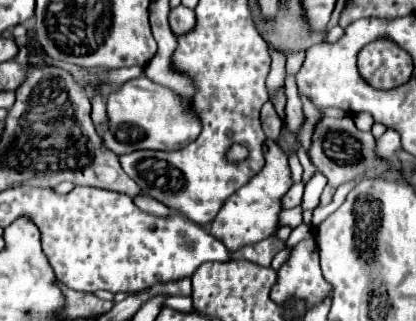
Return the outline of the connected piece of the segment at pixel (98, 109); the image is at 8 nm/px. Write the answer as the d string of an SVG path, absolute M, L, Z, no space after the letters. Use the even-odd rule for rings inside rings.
M95 93L95 97L91 97L91 105L93 105L91 117L93 117L93 123L97 125L105 117L105 101L103 101L103 97L99 93Z

